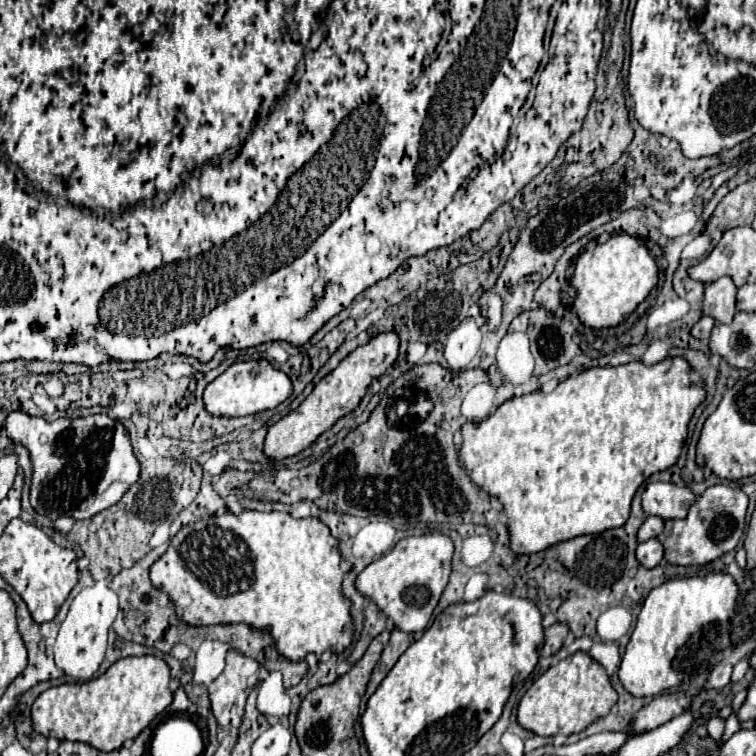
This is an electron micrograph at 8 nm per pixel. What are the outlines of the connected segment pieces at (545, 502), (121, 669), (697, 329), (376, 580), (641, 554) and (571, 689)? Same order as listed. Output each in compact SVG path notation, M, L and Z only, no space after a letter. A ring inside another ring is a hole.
M675 356L675 358L667 358L663 362L647 366L641 360L637 362L629 362L625 366L605 366L605 368L589 368L583 370L579 376L569 376L563 384L557 386L557 390L545 394L545 392L531 392L525 396L515 396L507 402L503 402L493 416L487 416L481 422L467 422L461 428L463 434L463 448L459 454L459 462L463 466L463 470L467 472L467 476L485 492L497 496L503 506L505 512L509 516L509 534L511 534L511 550L517 554L533 554L533 552L541 552L553 544L559 544L563 540L571 540L583 534L601 534L609 528L619 528L621 524L625 524L625 520L629 518L629 508L631 508L631 500L635 496L635 492L639 490L639 486L655 472L667 470L671 468L681 450L683 450L683 442L687 438L689 432L689 420L695 412L695 408L705 400L705 384L703 382L691 382L691 366L683 356Z
M133 656L117 660L105 674L81 684L61 684L39 694L33 702L33 730L59 740L85 742L101 752L119 748L125 740L137 738L171 702L169 666L157 656Z
M703 316L703 318L701 318L701 320L699 320L695 326L693 326L691 334L693 334L695 338L701 338L701 340L709 340L713 326L715 326L715 320L713 320L711 316Z
M433 532L423 536L403 538L391 552L371 562L357 578L357 590L371 598L403 632L425 630L431 614L449 582L453 558L453 542L449 536Z
M657 538L641 542L637 548L637 560L645 568L659 566L659 562L663 560L663 544Z
M575 652L573 656L551 666L543 676L533 682L533 686L519 702L517 722L539 736L555 736L559 732L569 736L573 732L585 730L597 718L607 716L615 702L617 692L611 686L605 668L595 662L587 652Z

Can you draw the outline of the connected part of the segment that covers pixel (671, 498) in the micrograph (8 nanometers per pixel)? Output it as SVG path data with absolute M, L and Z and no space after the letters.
M649 482L641 498L645 514L663 520L685 518L695 502L697 494L689 486L677 486L673 482Z

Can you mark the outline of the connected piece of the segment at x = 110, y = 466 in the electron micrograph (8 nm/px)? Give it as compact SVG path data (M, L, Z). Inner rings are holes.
M11 412L7 416L7 434L13 442L23 444L33 462L33 484L31 484L31 506L37 514L57 520L61 516L71 516L75 520L93 518L105 508L111 508L121 500L121 496L139 480L141 464L133 454L129 432L119 420L111 420L107 414L95 414L85 418L57 418L47 422L45 418L27 416L25 412Z

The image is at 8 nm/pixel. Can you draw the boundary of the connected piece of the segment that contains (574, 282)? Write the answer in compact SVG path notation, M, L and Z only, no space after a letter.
M615 234L607 242L597 244L595 250L585 250L577 262L569 280L569 294L573 296L573 310L579 320L589 328L611 328L625 322L635 308L657 286L659 270L637 236Z

